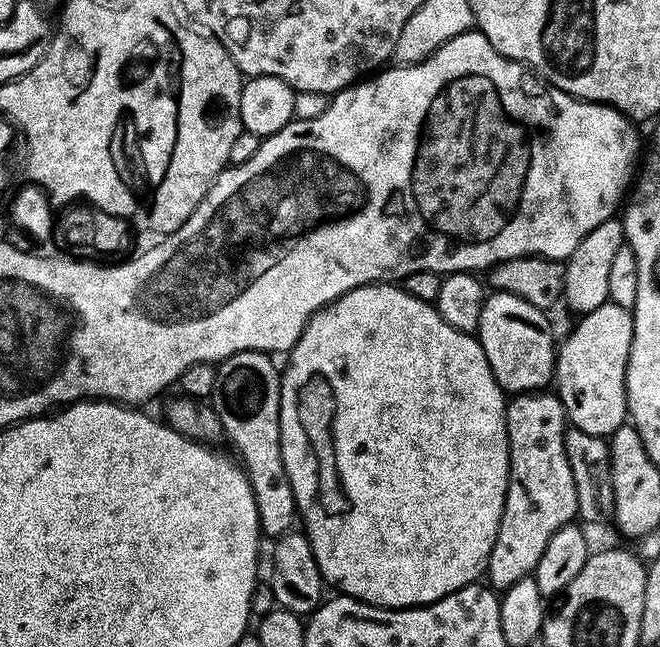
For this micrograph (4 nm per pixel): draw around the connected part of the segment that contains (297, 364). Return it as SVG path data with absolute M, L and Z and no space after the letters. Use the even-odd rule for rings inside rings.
M377 282L375 284L353 286L343 296L325 304L323 308L313 311L312 315L307 317L304 332L300 335L300 341L290 350L289 356L292 357L288 360L288 369L286 367L283 369L280 381L280 445L282 446L282 458L284 459L284 469L294 490L296 511L302 524L304 520L303 531L314 550L314 558L318 562L320 574L325 581L331 587L333 584L337 588L335 590L337 593L353 596L355 600L361 600L363 604L371 604L373 608L419 608L425 604L433 604L435 600L441 600L444 596L448 596L451 592L456 592L468 584L477 583L485 575L488 559L500 529L500 519L504 513L504 503L508 493L509 469L506 393L494 378L494 374L490 370L490 362L486 362L486 354L482 350L479 339L475 335L460 332L454 326L447 324L433 305L414 298L409 292L404 291L403 287L392 282Z

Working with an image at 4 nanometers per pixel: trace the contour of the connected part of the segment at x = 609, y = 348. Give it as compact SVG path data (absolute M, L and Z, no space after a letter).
M609 302L583 313L577 320L580 321L573 326L572 333L562 340L556 353L554 391L560 397L567 423L571 427L586 430L586 434L608 438L629 419L626 374L634 334L632 314L629 309Z

